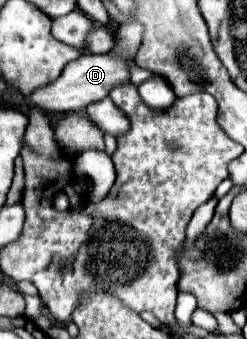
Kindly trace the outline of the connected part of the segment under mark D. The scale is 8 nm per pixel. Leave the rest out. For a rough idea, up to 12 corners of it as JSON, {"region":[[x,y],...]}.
{"region":[[114,51],[68,63],[30,101],[46,111],[84,111],[122,83],[130,65]]}

